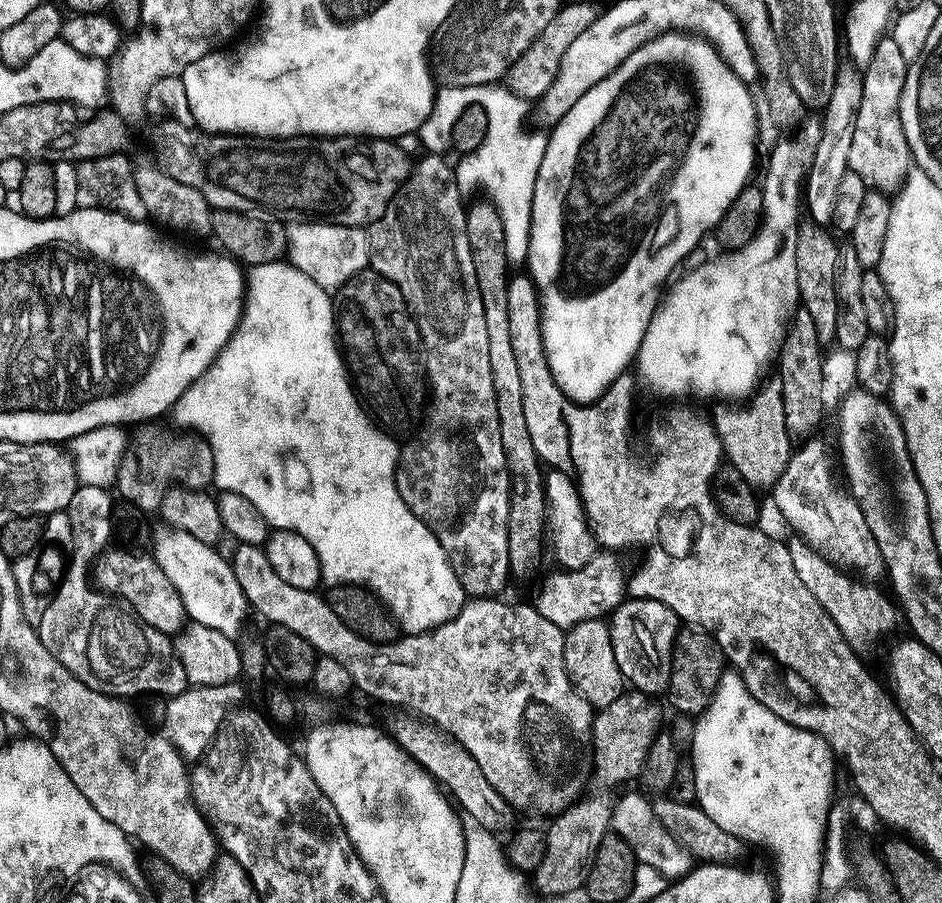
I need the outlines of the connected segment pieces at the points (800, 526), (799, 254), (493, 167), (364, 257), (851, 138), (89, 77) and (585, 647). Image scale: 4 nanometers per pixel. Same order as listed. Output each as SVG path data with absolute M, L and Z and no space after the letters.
M808 438L788 457L788 465L770 488L772 500L784 520L815 552L821 552L831 564L853 570L864 578L883 577L886 569L874 536L862 518L862 510L851 491L836 481L828 452L820 440Z
M803 221L797 234L796 244L796 276L797 297L799 307L810 314L814 321L816 337L822 342L836 339L836 323L838 322L838 294L836 293L836 271L840 257L840 244L834 242L827 234L827 229L812 221Z
M488 86L480 94L478 100L484 105L488 119L486 138L474 153L475 159L480 159L480 180L502 218L509 261L523 263L528 259L534 182L538 178L538 166L542 166L546 154L549 133L539 132L528 125L529 101L515 96L506 86Z
M304 222L308 224L291 224L286 228L286 260L293 264L306 278L314 278L318 286L326 290L338 290L352 276L369 267L368 234L363 227L351 228L345 224L331 222Z
M885 34L874 46L870 62L862 71L862 94L848 133L846 155L848 171L858 174L858 178L862 178L872 190L897 189L914 164L900 117L902 90L906 86L909 63L902 58L898 42L894 42L890 34Z
M64 39L42 46L38 54L34 54L19 65L18 71L26 78L24 104L41 104L47 100L58 100L77 105L81 109L88 108L84 110L100 110L105 107L108 100L109 65L98 57L80 54Z
M603 619L582 621L567 629L564 635L563 664L572 688L587 701L589 707L602 710L623 695L626 682L614 656L611 627Z

